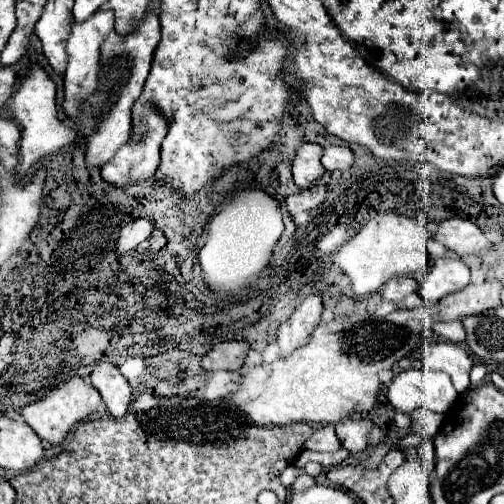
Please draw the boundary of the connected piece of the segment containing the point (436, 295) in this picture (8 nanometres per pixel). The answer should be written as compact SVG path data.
M443 257L435 259L429 273L425 275L419 295L425 303L433 305L441 297L463 289L469 283L469 267L459 257Z

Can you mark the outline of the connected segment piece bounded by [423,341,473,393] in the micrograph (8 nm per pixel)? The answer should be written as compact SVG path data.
M431 343L425 353L423 353L425 365L433 371L445 371L451 381L453 387L463 393L469 387L469 371L473 367L473 361L469 357L469 353L465 351L465 347L457 345L457 343Z

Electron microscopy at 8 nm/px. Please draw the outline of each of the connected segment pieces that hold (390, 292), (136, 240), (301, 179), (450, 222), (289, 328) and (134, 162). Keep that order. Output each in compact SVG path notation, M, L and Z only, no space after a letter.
M393 277L383 285L383 289L379 293L383 299L397 303L413 291L417 291L417 281L413 277Z
M141 217L141 219L135 219L133 223L125 225L117 239L117 253L123 255L123 253L139 247L143 241L147 241L151 237L153 229L155 229L155 225L153 225L153 219L149 219L149 217Z
M301 143L297 147L297 153L293 157L293 181L297 187L305 189L313 185L317 179L323 175L323 165L321 165L321 145L317 143Z
M461 217L441 221L439 229L433 233L433 239L439 241L441 245L445 245L447 249L455 251L457 255L479 253L479 251L485 251L491 247L491 243L481 233L481 229Z
M315 293L315 295L309 295L305 297L305 301L291 313L291 317L279 327L279 347L283 351L283 355L289 355L293 349L301 347L311 331L315 329L315 325L319 323L321 319L321 297Z
M147 105L145 113L139 119L139 139L137 141L127 141L125 145L121 145L121 149L115 153L113 159L109 159L105 163L105 167L101 169L101 175L105 181L117 185L117 187L125 187L133 181L141 181L147 177L153 177L153 173L159 167L159 151L161 151L161 141L169 131L169 121L165 119L165 115L161 115L161 111L155 105Z

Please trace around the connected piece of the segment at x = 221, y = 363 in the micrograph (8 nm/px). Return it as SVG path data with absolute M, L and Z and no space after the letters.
M221 341L203 355L201 367L207 371L215 371L215 369L235 371L243 365L247 349L249 349L247 341Z

